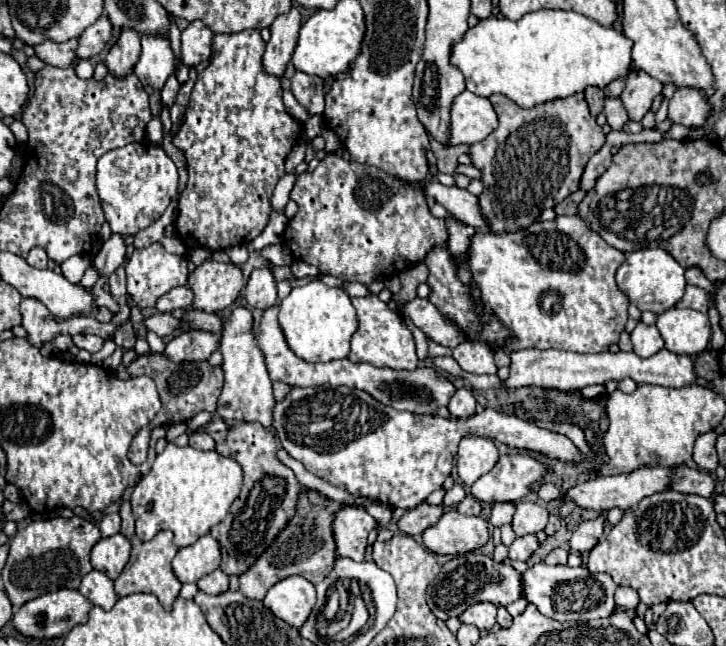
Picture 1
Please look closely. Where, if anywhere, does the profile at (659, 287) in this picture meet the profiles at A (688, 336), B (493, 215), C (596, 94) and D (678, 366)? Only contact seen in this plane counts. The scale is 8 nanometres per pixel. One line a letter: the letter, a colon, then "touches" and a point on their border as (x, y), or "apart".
A: touches (666, 310)
B: apart
C: apart
D: apart

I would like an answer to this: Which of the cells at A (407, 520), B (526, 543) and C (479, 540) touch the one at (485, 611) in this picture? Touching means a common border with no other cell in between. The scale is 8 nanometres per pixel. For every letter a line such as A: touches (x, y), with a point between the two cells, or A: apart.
A: apart
B: apart
C: apart

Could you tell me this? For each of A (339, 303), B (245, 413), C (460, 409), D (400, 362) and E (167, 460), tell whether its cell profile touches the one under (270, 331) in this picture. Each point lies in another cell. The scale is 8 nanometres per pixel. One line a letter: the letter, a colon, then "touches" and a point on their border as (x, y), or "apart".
A: touches (293, 351)
B: touches (263, 354)
C: touches (452, 396)
D: touches (381, 367)
E: apart

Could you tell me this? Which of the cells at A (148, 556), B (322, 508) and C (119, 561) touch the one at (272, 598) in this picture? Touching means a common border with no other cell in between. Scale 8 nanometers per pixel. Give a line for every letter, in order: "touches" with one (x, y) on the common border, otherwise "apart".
A: apart
B: touches (288, 577)
C: apart

